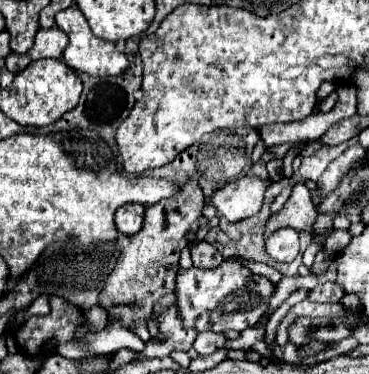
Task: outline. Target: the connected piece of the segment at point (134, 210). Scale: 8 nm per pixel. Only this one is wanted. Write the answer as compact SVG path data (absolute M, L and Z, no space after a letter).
M124 204L116 210L116 226L122 234L136 234L144 222L144 206L142 204Z

